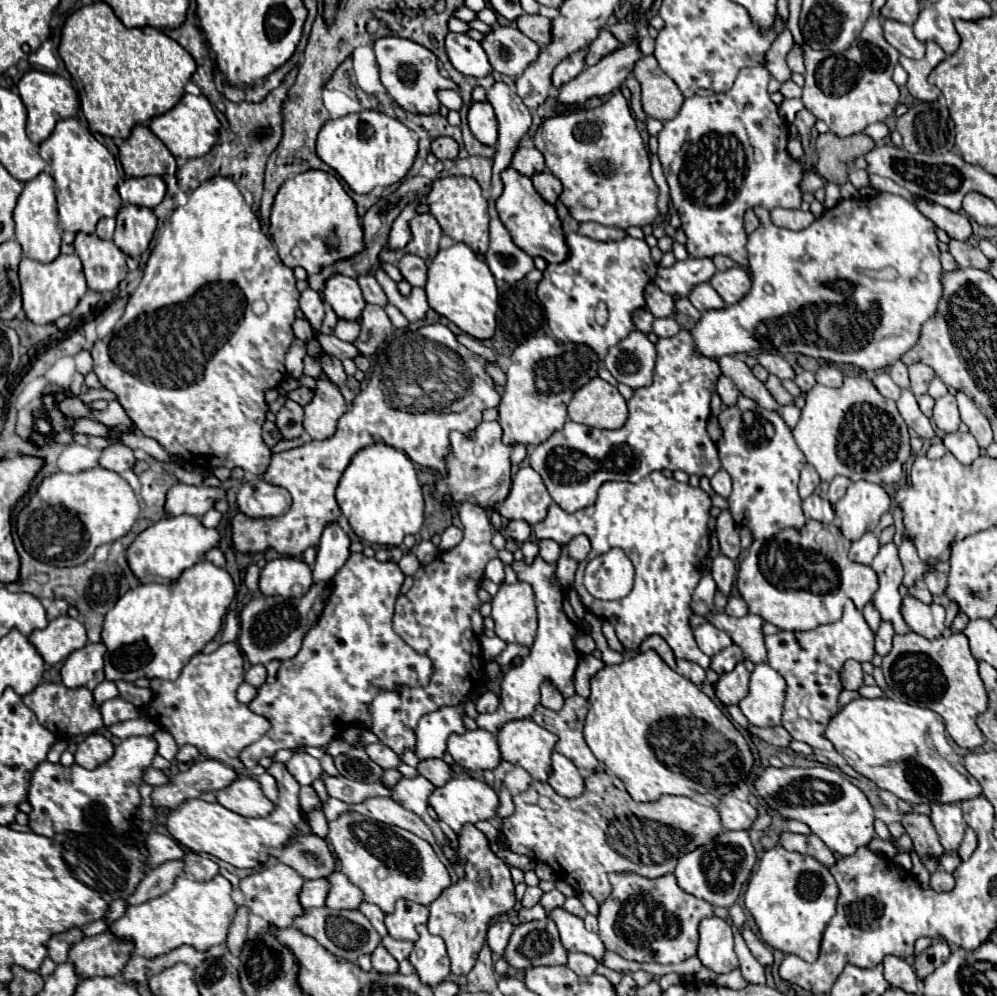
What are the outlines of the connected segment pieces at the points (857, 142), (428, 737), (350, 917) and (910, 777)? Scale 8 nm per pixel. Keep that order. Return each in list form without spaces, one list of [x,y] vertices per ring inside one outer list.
[[[819,134],[815,138],[815,150],[817,150],[817,174],[833,184],[845,184],[847,182],[847,162],[853,158],[859,158],[871,150],[875,142],[867,134],[853,134],[847,138],[837,138],[835,134]]]
[[[467,698],[455,706],[443,706],[419,720],[419,726],[415,730],[415,736],[417,736],[415,752],[421,760],[441,758],[447,750],[447,744],[445,744],[447,738],[453,732],[467,730],[463,724],[465,704],[467,704]]]
[[[327,906],[305,910],[301,916],[295,918],[295,928],[311,934],[323,948],[331,950],[335,956],[357,960],[359,954],[371,954],[375,946],[379,946],[381,936],[375,932],[371,922],[359,910],[331,910]]]
[[[855,698],[829,720],[823,736],[853,770],[905,802],[961,802],[981,794],[981,786],[955,770],[937,750],[935,740],[947,740],[945,726],[943,718],[929,708],[891,698]]]

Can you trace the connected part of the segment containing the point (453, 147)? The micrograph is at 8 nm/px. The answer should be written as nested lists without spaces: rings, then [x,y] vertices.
[[[441,136],[441,138],[435,138],[435,140],[431,142],[431,152],[433,152],[439,160],[457,158],[457,150],[459,150],[459,146],[457,146],[457,142],[455,142],[453,138]]]

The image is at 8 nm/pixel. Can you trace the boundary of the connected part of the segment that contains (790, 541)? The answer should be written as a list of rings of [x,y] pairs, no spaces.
[[[807,520],[801,530],[785,528],[777,536],[769,540],[753,540],[747,548],[747,556],[739,564],[737,572],[737,590],[741,598],[747,602],[751,614],[761,616],[765,622],[775,624],[781,630],[811,630],[819,624],[835,622],[843,614],[843,602],[855,590],[859,596],[857,608],[863,606],[873,598],[877,590],[877,574],[869,566],[859,566],[847,558],[849,542],[843,538],[841,530],[835,524],[823,524],[817,520]]]

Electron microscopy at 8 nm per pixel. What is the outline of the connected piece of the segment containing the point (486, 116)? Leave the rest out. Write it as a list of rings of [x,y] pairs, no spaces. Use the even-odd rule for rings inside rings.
[[[471,102],[469,112],[467,112],[467,122],[469,128],[473,132],[473,136],[487,144],[487,146],[495,146],[497,142],[497,126],[495,126],[495,114],[491,110],[489,102]]]

